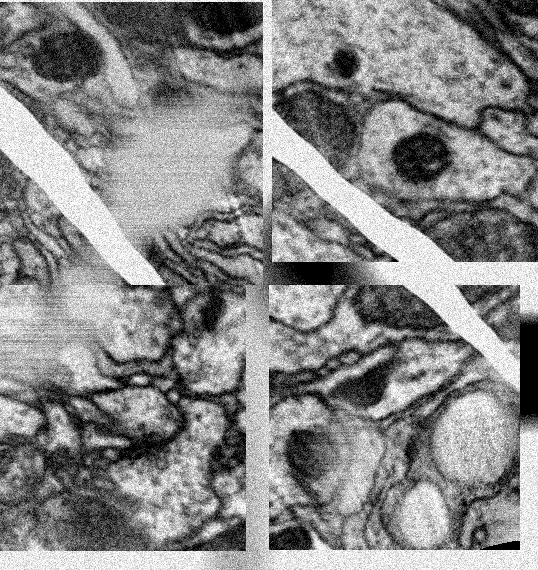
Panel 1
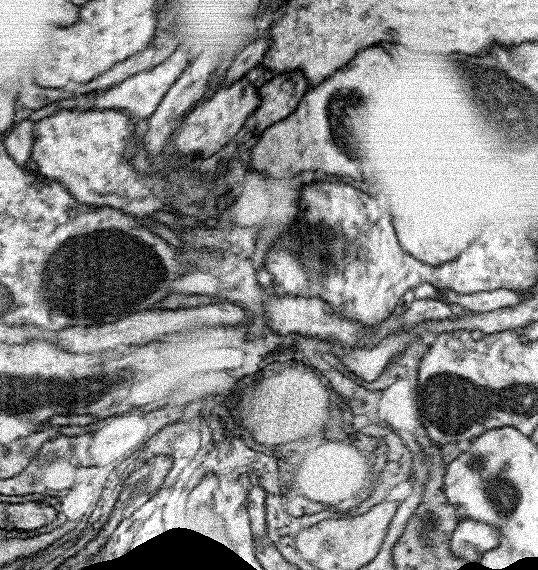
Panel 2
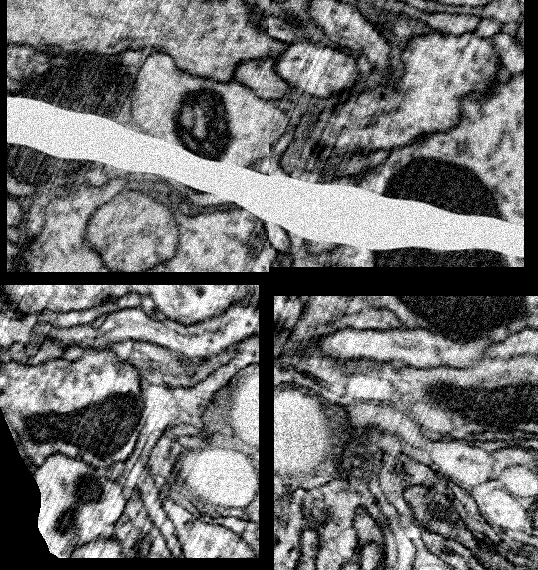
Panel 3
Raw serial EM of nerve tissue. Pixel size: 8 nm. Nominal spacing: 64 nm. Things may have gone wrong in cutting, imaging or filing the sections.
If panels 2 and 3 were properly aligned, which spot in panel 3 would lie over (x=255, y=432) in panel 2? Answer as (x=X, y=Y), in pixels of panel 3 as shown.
(x=323, y=466)

